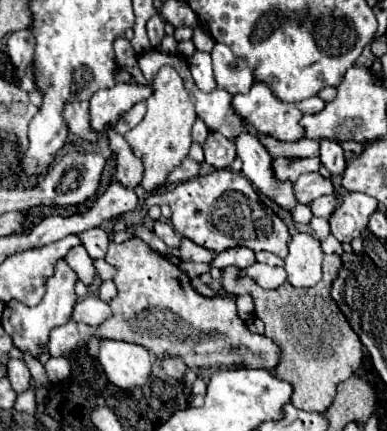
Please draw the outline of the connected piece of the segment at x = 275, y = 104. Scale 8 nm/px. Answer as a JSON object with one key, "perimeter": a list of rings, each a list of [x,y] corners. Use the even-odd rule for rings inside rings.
{"perimeter":[[[255,83],[249,93],[245,95],[233,95],[233,101],[231,101],[231,107],[233,111],[245,121],[249,123],[257,133],[263,133],[263,135],[271,135],[279,141],[287,141],[287,143],[293,143],[293,141],[299,141],[303,139],[303,129],[299,125],[301,117],[303,115],[313,115],[313,113],[319,113],[325,103],[319,99],[319,97],[309,97],[305,101],[299,101],[299,103],[283,103],[283,101],[277,101],[277,97],[273,97],[273,93],[269,91],[269,87],[265,83]]]}

